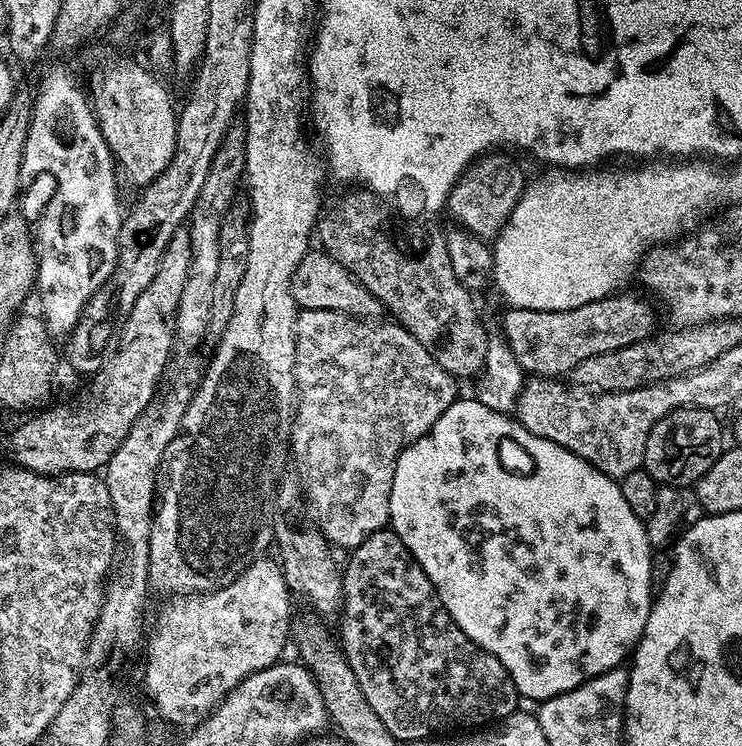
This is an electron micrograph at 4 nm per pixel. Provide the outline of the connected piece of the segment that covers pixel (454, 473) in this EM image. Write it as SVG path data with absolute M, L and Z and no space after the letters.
M458 398L446 410L446 414L442 414L442 418L438 418L438 422L434 422L434 426L422 438L418 438L414 446L409 446L404 449L404 452L398 458L396 469L394 470L394 486L390 494L390 527L392 531L398 534L398 538L402 538L402 542L410 550L410 554L422 566L422 570L426 570L426 574L430 578L430 582L434 586L434 590L438 594L438 598L442 598L442 606L446 606L446 610L450 614L450 618L454 618L454 622L460 627L463 632L468 635L478 646L482 646L490 654L494 654L494 658L498 658L498 662L502 662L502 666L508 671L512 677L517 693L521 697L524 696L528 700L536 700L535 702L543 702L554 698L563 692L574 690L579 684L585 684L590 678L594 678L598 674L602 674L611 668L619 668L629 659L630 653L640 643L640 635L644 633L644 627L648 621L648 615L652 609L654 599L654 584L652 588L652 555L654 549L649 544L646 538L646 530L644 529L645 521L640 520L634 514L634 510L630 510L630 505L626 502L626 498L622 498L622 490L619 483L613 477L607 476L599 472L594 466L587 464L582 458L578 458L576 454L570 450L566 450L562 446L558 446L556 442L550 442L541 436L535 436L529 432L521 431L519 433L520 440L524 443L524 448L530 455L536 459L536 469L529 476L515 476L512 472L507 472L504 469L504 464L500 461L500 439L503 436L512 436L515 434L518 424L515 419L509 418L507 415L495 412L489 406L484 406L477 398Z

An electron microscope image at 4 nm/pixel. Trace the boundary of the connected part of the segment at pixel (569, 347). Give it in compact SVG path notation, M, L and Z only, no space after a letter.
M613 294L574 310L526 310L509 307L502 318L506 347L524 368L536 378L564 378L586 358L630 346L653 335L652 310L636 296Z

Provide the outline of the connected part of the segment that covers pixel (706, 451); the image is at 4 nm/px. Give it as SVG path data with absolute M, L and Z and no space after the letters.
M679 408L666 418L662 418L650 430L650 438L646 438L646 454L644 455L643 469L656 479L657 485L660 486L688 486L695 485L700 480L710 466L714 466L717 458L725 452L726 428L720 425L720 420L715 411L711 408Z

